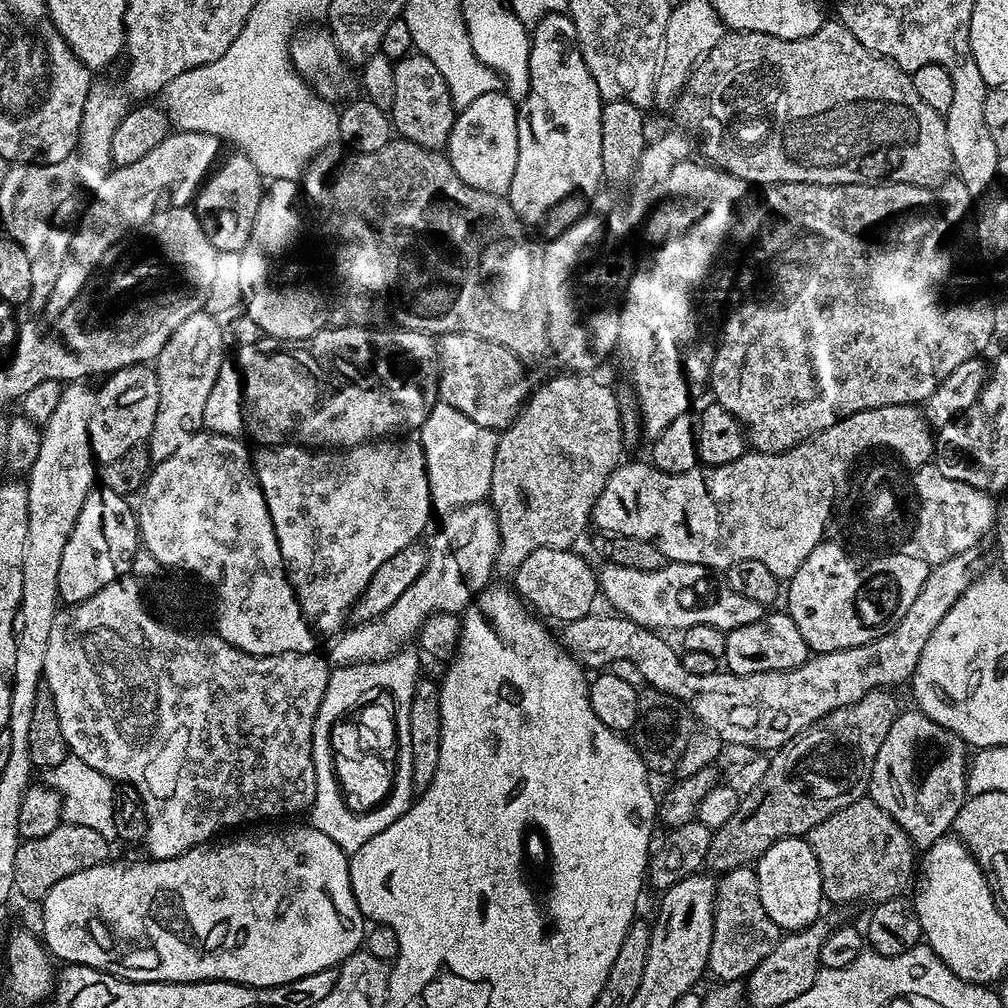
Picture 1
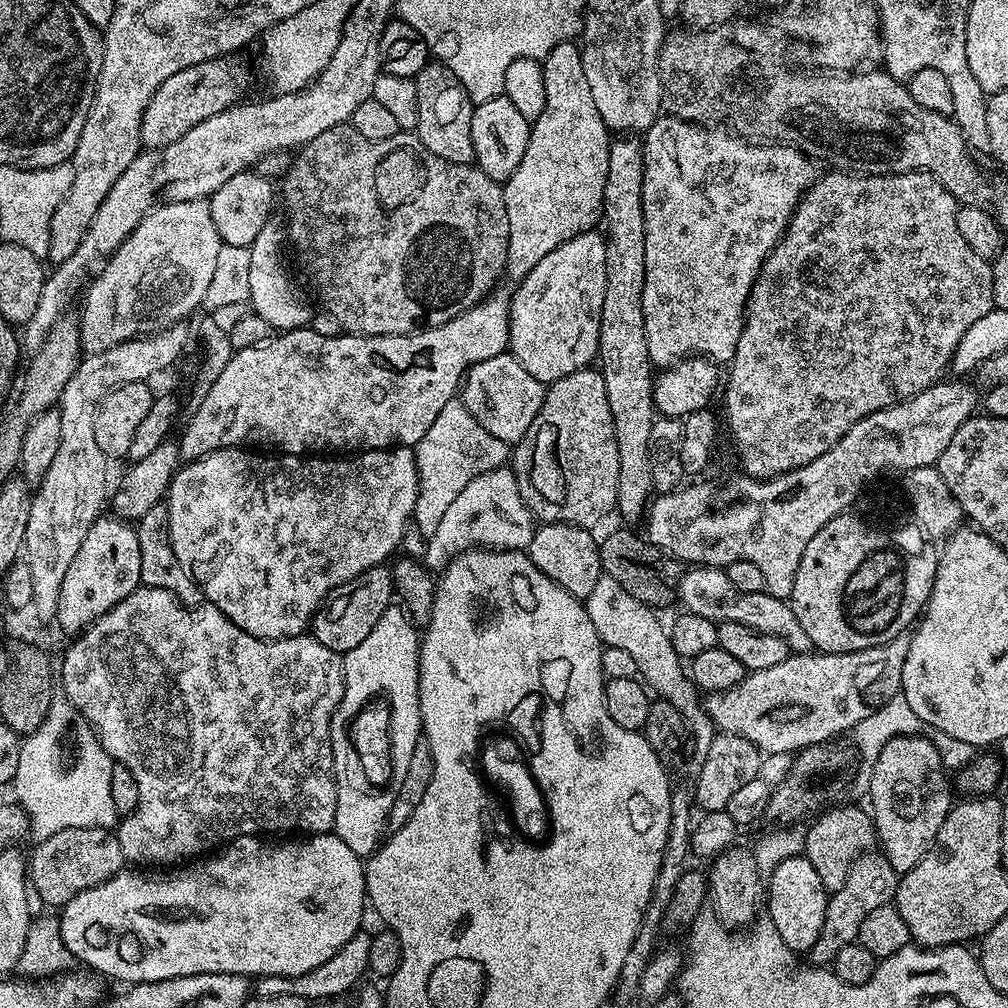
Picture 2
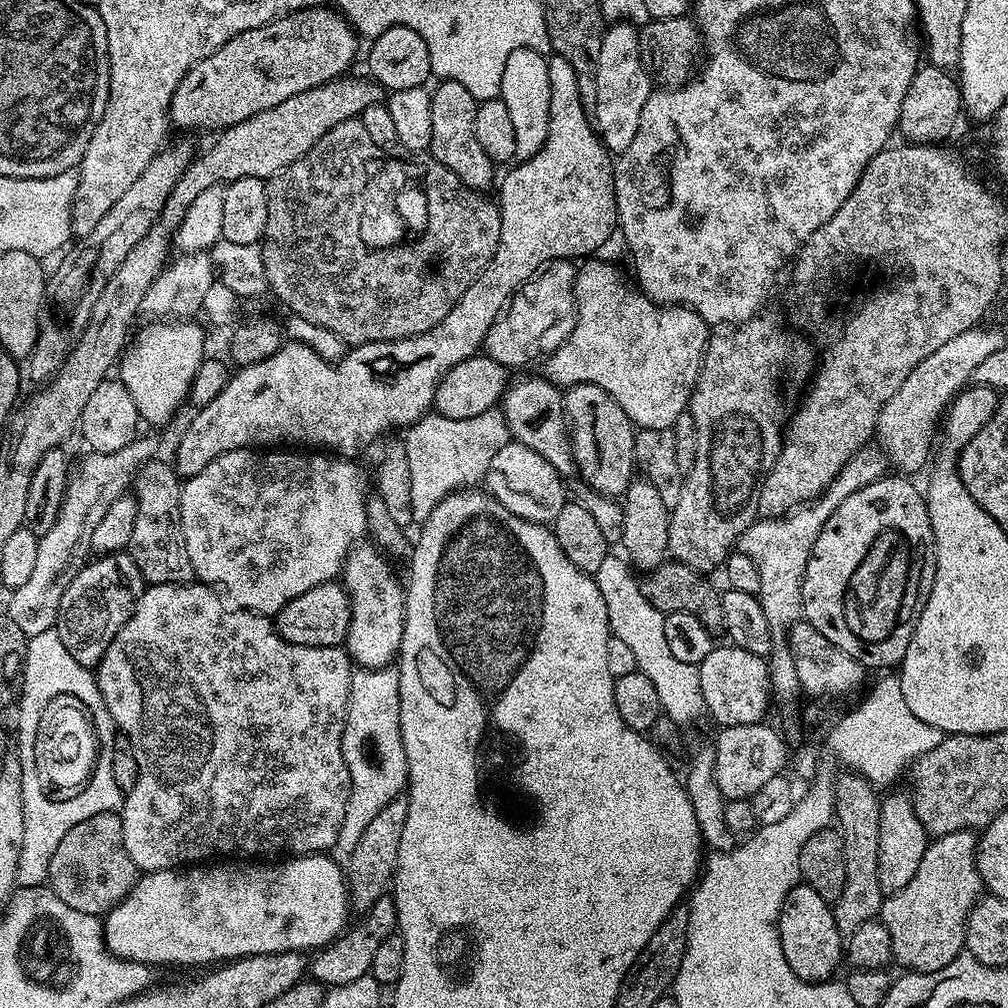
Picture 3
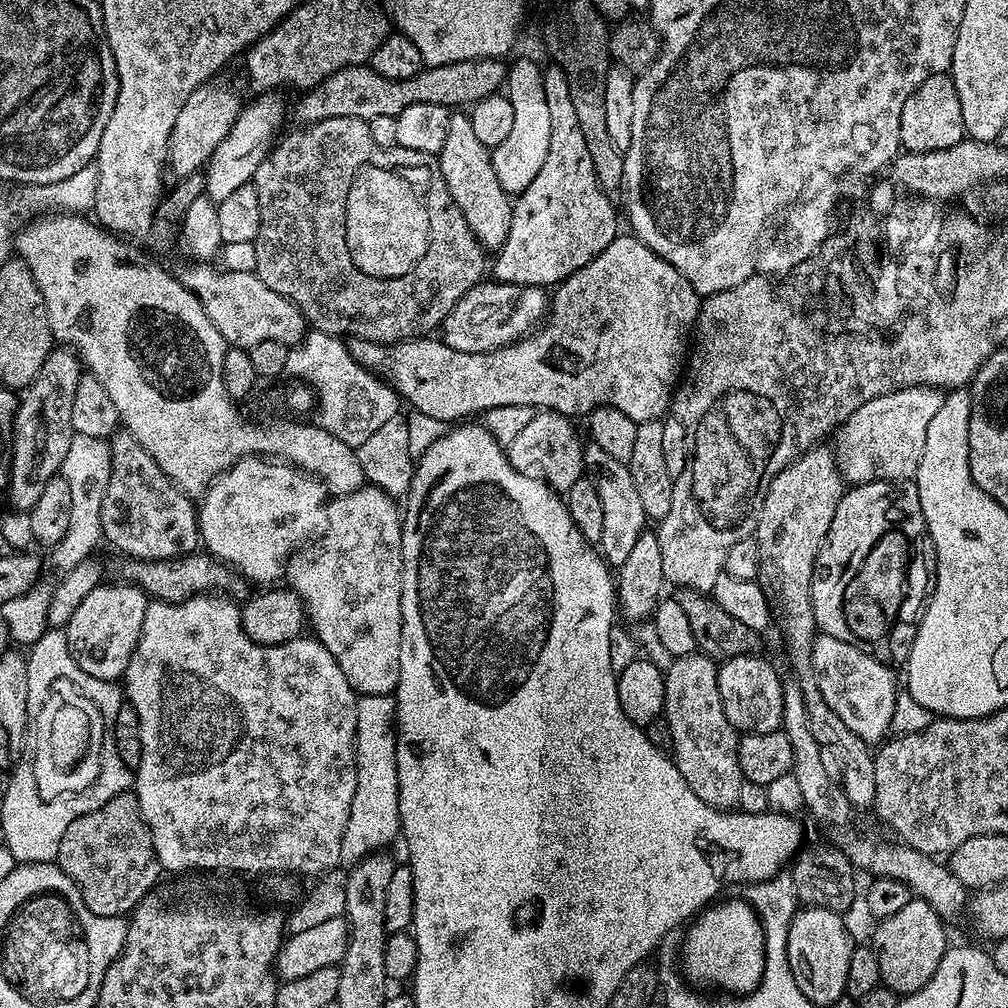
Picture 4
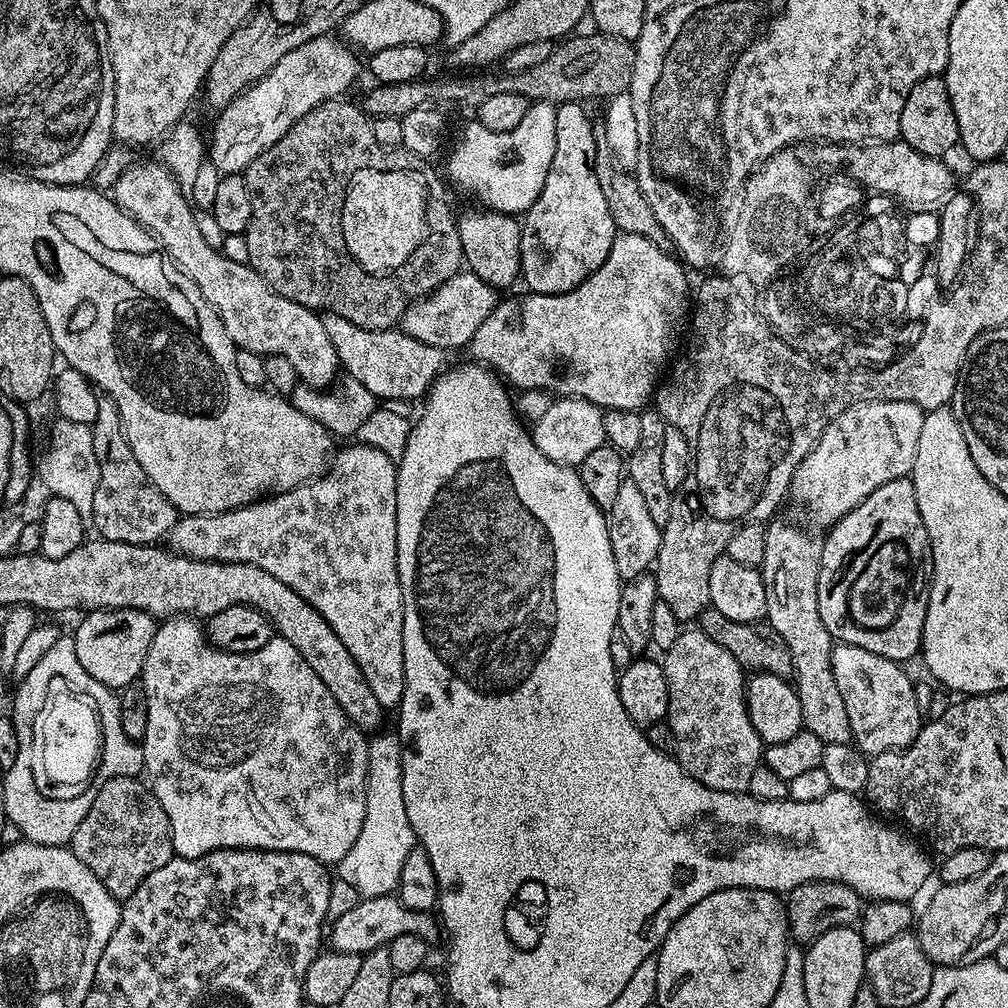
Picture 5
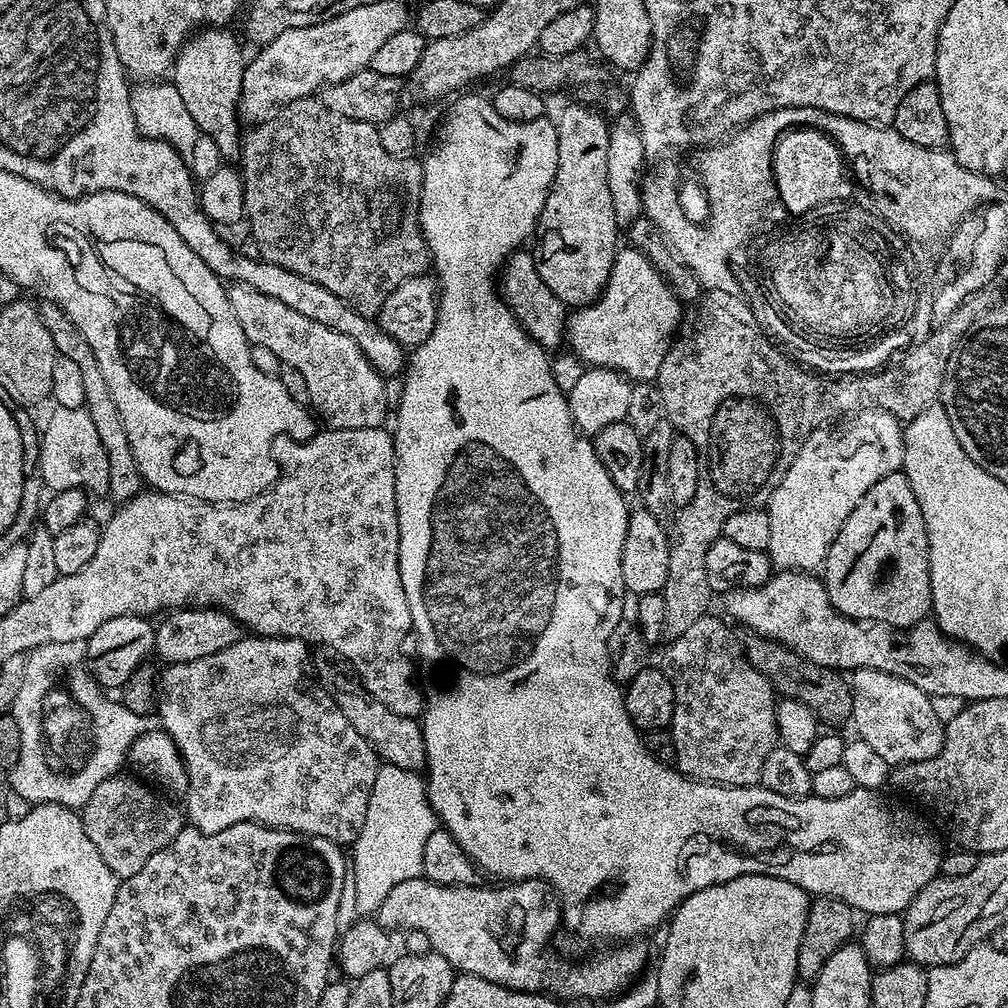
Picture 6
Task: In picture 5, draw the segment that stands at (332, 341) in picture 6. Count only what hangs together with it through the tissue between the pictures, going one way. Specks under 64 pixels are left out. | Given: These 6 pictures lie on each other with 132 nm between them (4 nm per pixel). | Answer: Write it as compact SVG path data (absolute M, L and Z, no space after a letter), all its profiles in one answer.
M129 163L114 189L116 205L151 232L177 268L202 290L237 349L245 348L263 357L287 358L305 385L327 389L341 367L320 316L290 298L282 298L247 264L232 262L221 249L209 246L198 231L196 212L184 189L163 163L155 163Z

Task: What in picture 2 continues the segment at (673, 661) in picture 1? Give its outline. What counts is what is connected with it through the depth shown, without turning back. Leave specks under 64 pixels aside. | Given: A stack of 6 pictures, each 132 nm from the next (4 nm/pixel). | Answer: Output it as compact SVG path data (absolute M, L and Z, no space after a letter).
M902 635L890 642L886 642L882 646L870 646L866 650L858 650L857 652L821 652L816 650L811 654L790 654L785 660L778 662L778 666L770 666L766 670L758 670L757 672L748 672L737 688L731 688L725 692L711 693L706 700L708 716L720 732L729 732L735 736L746 738L750 742L754 742L754 746L759 748L761 753L764 754L771 752L790 752L795 754L803 748L809 748L815 744L827 744L835 741L837 738L843 737L840 736L843 732L844 735L851 733L852 728L858 726L858 722L862 722L862 718L870 718L870 714L874 714L874 710L886 706L886 702L890 702L890 698L901 695L902 666L906 666L908 642L909 637Z

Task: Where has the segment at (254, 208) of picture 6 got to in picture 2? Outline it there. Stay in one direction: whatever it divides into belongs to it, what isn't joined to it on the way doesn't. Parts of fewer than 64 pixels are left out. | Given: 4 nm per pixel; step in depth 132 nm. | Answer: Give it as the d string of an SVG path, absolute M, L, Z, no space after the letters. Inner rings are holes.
M351 123L339 124L323 134L318 134L309 144L295 153L290 167L283 177L284 183L284 216L286 221L286 240L296 251L296 260L302 271L308 275L316 296L320 299L319 307L329 311L338 318L343 331L357 336L406 336L409 332L418 332L422 328L433 328L450 322L458 314L473 308L479 300L483 300L489 292L497 287L499 276L503 277L508 263L508 243L510 242L510 218L506 218L506 198L504 189L497 181L491 180L484 171L467 164L456 164L452 168L444 168L444 164L432 164L428 160L428 188L424 188L424 204L412 204L412 208L400 208L404 216L380 216L380 208L376 208L376 196L372 196L372 168L376 168L376 160L388 152L388 148L396 148L396 144L409 145L412 134L402 131L394 138L386 138L386 142L370 142L370 138L362 138ZM392 220L404 220L404 236L388 236L388 224Z

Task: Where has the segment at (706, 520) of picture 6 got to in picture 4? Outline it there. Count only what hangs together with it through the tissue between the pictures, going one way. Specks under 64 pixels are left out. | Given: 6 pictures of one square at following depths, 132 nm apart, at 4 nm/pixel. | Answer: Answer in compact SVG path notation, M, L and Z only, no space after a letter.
M666 514L666 518L659 521L655 529L658 546L662 550L662 574L665 581L676 588L693 588L699 592L711 593L714 582L718 582L720 573L724 570L730 546L740 540L742 533L716 532L713 528L708 528L704 520L691 520L687 534L680 532L677 536L672 536L673 530L671 514Z

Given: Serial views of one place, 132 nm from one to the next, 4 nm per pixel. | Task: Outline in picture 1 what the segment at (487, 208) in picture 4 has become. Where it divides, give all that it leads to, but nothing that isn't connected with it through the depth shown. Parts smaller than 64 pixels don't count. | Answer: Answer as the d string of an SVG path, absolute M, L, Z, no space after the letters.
M413 51L394 63L394 102L390 109L392 127L397 137L423 148L440 150L450 138L458 109L450 98L450 86L442 78L438 66L422 53Z

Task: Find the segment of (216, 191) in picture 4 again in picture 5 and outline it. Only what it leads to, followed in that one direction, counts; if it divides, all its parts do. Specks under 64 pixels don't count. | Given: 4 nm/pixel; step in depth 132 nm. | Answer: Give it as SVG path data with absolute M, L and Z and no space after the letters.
M332 34L319 36L290 50L290 54L286 54L286 58L282 58L278 66L274 66L274 70L267 72L258 82L251 84L241 96L236 96L226 107L219 109L217 116L220 117L212 128L212 140L210 136L206 156L220 173L225 176L242 174L250 166L250 162L254 162L258 154L274 146L274 142L278 142L278 138L282 138L282 134L286 134L286 130L290 130L290 126L294 126L298 118L310 114L310 110L314 110L322 102L343 97L347 93L344 91L355 82L360 68L362 72L362 64L361 61L360 64L356 61L357 53L343 39L335 40L334 37Z

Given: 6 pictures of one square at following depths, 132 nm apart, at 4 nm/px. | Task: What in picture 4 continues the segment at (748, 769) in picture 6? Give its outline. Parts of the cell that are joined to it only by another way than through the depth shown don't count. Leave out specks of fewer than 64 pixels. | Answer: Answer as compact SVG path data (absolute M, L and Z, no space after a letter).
M699 650L690 656L677 656L664 672L664 685L666 698L662 718L670 726L670 755L682 778L686 778L686 786L710 806L721 810L735 809L745 782L736 757L740 736L736 728L730 726L726 710L722 710L717 661Z

